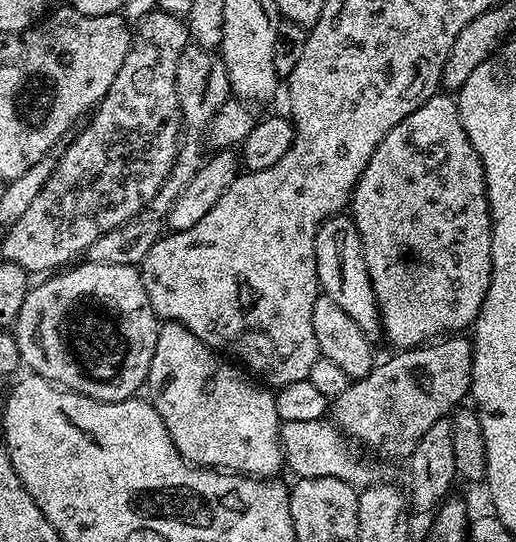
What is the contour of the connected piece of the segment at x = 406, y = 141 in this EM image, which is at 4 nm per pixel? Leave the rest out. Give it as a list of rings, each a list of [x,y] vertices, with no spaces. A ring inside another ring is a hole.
[[[437,95],[432,97],[418,111],[406,115],[398,127],[391,129],[378,143],[374,155],[370,155],[370,163],[366,163],[366,171],[356,180],[352,189],[350,202],[350,216],[358,227],[362,239],[362,251],[366,259],[366,271],[370,271],[370,283],[374,287],[376,302],[380,308],[380,327],[383,336],[397,350],[414,349],[443,338],[445,335],[456,335],[464,328],[475,326],[476,317],[480,313],[482,303],[490,287],[492,278],[492,212],[488,206],[488,192],[486,191],[486,175],[482,167],[482,159],[478,151],[474,151],[474,143],[470,143],[470,135],[466,135],[466,127],[462,127],[460,106],[457,98],[452,95]]]

